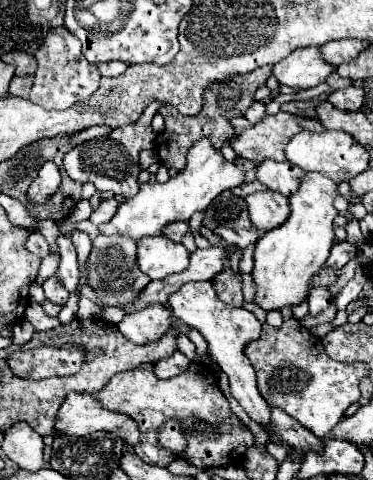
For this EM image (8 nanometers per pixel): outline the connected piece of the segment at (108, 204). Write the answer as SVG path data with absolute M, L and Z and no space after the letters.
M112 197L112 199L106 199L106 201L102 201L100 207L90 215L90 221L92 221L94 225L106 223L106 221L110 221L110 219L116 215L116 211L118 211L118 201L116 201L114 197Z

